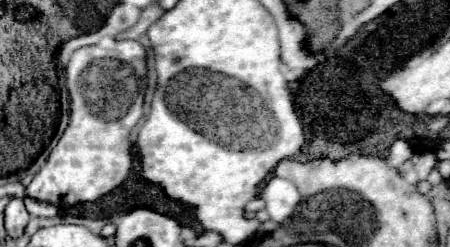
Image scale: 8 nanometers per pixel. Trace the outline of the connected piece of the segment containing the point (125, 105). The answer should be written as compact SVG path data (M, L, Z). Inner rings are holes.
M116 41L114 47L104 49L100 45L90 45L78 49L66 65L66 87L72 97L70 105L70 125L58 141L56 149L50 153L48 163L38 171L32 183L26 187L28 197L38 201L48 201L58 207L68 207L76 203L86 203L100 199L102 195L114 191L122 185L130 173L130 131L144 115L144 89L146 89L146 49L138 41Z

